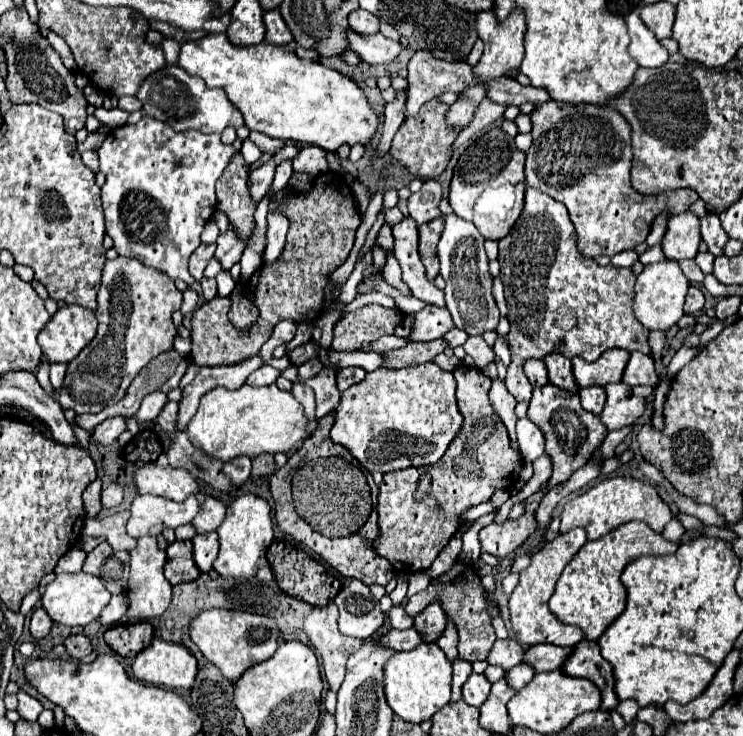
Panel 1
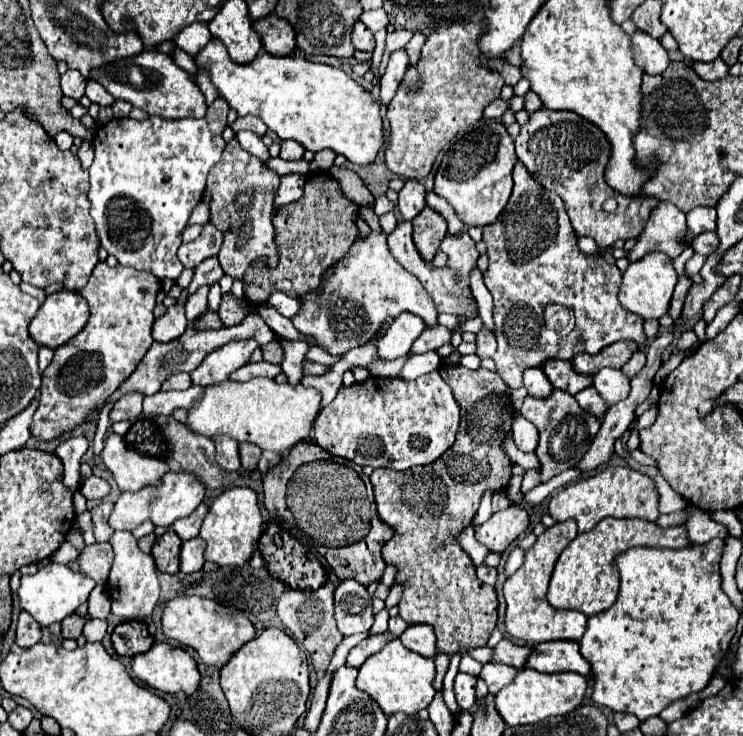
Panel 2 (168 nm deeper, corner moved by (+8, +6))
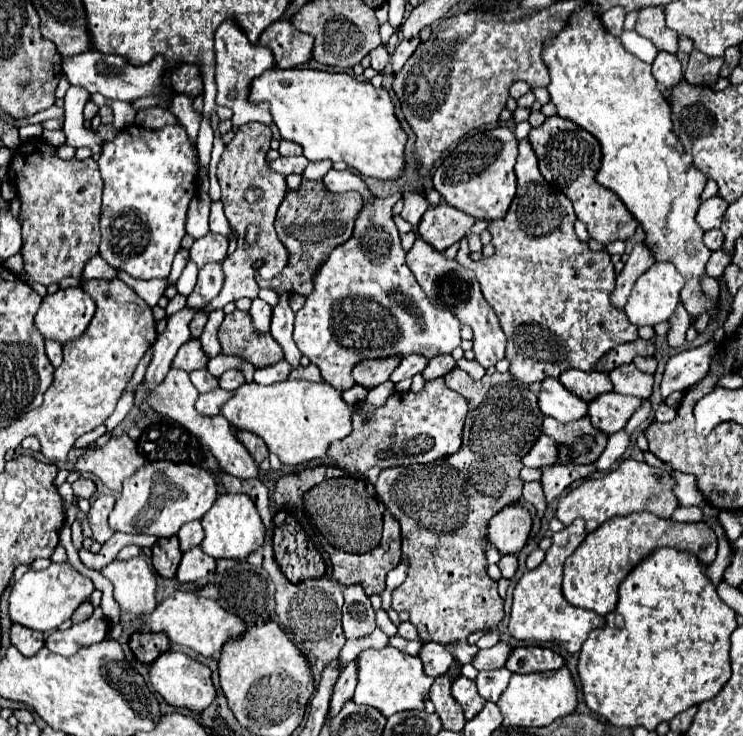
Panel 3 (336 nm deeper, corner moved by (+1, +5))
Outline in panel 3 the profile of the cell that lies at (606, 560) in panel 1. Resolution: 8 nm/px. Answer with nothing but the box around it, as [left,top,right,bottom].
[563,513,717,615]

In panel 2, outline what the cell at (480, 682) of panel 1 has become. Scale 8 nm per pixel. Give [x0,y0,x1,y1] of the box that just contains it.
[454,672,476,712]

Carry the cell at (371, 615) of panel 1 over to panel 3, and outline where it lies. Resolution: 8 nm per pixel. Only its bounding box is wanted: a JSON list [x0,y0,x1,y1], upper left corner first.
[343,585,375,639]

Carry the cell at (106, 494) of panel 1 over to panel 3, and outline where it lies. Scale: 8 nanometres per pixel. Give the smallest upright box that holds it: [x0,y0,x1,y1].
[71,477,97,499]

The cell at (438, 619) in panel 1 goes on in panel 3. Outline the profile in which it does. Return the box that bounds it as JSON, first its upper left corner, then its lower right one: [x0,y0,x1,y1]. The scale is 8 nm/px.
[419,643,453,677]

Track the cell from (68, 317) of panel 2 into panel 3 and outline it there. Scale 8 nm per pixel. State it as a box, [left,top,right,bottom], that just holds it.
[35,287,95,343]

